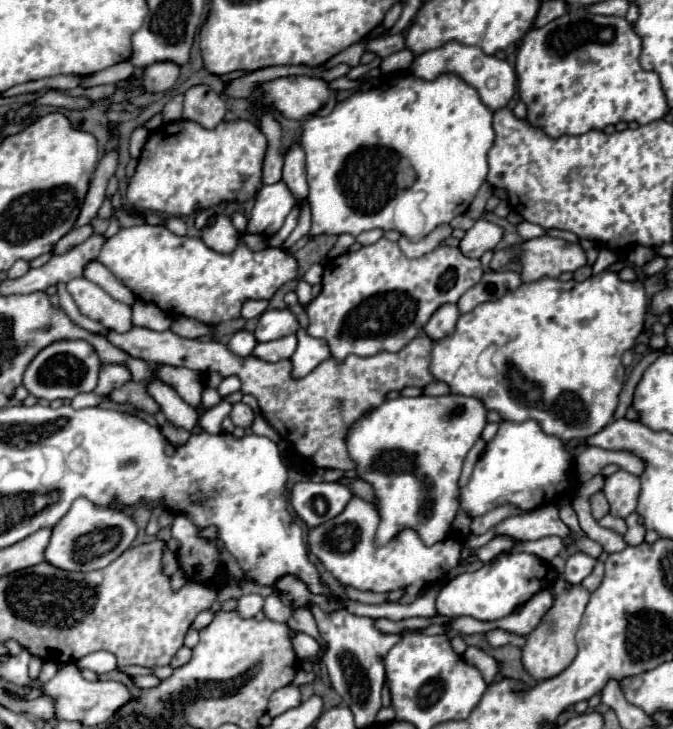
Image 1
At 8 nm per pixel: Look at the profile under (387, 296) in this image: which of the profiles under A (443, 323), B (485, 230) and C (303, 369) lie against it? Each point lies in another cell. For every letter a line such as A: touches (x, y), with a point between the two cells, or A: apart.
A: touches (435, 311)
B: touches (465, 255)
C: touches (319, 338)

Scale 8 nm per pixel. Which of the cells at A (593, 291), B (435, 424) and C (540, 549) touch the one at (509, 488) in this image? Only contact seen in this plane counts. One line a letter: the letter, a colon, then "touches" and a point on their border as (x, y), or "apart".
A: touches (539, 426)
B: touches (459, 498)
C: apart

